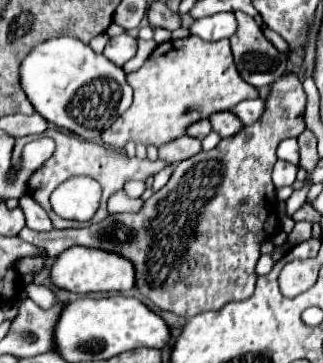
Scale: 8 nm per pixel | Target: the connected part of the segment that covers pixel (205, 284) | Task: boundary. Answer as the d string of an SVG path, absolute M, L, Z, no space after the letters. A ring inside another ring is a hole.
M284 73L270 87L272 89L266 99L266 109L258 121L242 127L232 137L220 139L220 143L212 151L200 151L198 155L180 161L170 181L146 201L146 209L138 213L108 215L100 223L82 229L52 229L48 233L36 233L24 227L18 237L38 247L44 259L52 259L74 245L94 247L126 257L128 261L132 261L136 271L136 289L144 297L154 301L154 305L162 311L170 311L180 317L194 317L204 311L218 311L230 301L248 299L254 293L256 285L254 267L260 257L260 243L278 231L278 213L274 205L276 189L270 179L272 167L276 163L276 147L280 141L288 137L298 137L306 129L302 119L306 95L298 75Z

